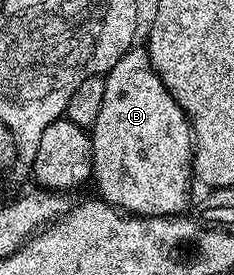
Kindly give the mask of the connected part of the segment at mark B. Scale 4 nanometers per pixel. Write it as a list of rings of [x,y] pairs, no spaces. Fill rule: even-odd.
[[[143,47],[128,49],[104,76],[106,91],[98,122],[90,130],[92,137],[92,180],[99,199],[133,216],[179,216],[187,213],[188,199],[192,196],[192,127],[188,115],[162,86],[162,78],[154,70]]]

